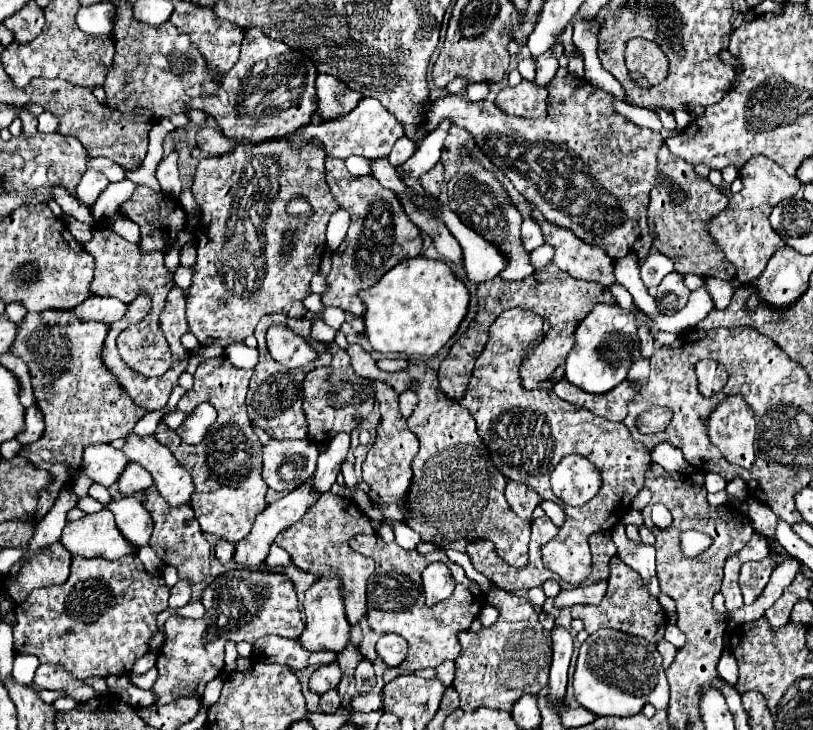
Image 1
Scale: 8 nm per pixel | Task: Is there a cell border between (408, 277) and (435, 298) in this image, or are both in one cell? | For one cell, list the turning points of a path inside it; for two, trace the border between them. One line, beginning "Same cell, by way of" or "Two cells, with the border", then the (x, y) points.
Same cell, by way of (422, 288)

